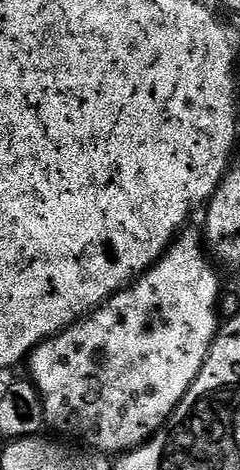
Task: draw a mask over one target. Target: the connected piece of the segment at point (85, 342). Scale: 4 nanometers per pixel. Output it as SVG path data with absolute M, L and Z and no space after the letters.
M184 230L180 232L175 237L174 242L167 247L162 258L148 272L143 273L138 280L134 280L134 282L127 285L116 296L109 297L91 315L84 316L83 319L75 321L75 323L68 326L63 332L57 333L56 336L51 336L36 346L35 351L29 357L29 365L31 364L29 379L37 391L39 391L39 396L43 400L45 424L48 429L52 428L53 431L60 432L63 436L68 436L68 438L63 437L68 441L78 442L80 445L86 446L88 449L96 452L122 454L147 443L167 423L167 419L175 413L175 407L179 405L181 398L185 398L185 394L189 390L189 386L193 386L197 374L201 374L201 370L205 366L207 355L211 349L211 343L215 340L215 333L221 327L219 312L215 309L219 304L218 274L220 275L220 273L217 271L211 257L205 251L204 237L200 233L198 236L197 233L191 231Z

